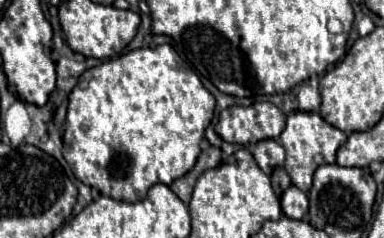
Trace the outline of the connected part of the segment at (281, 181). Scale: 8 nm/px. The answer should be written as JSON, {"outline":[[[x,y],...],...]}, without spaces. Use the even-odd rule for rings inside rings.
{"outline":[[[279,167],[279,169],[275,169],[275,171],[273,171],[271,181],[273,181],[273,191],[275,191],[277,195],[281,195],[281,193],[291,185],[291,179],[289,179],[289,175],[285,173],[285,169],[283,169],[283,167]]]}

